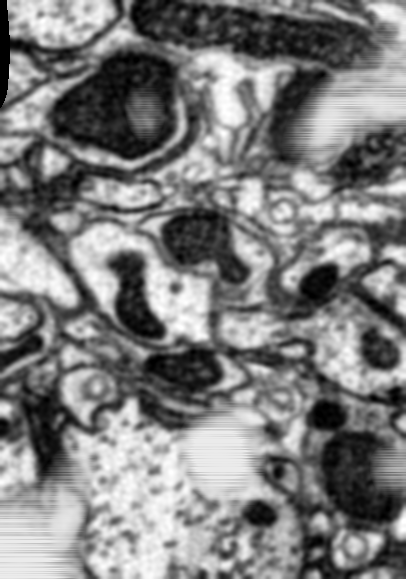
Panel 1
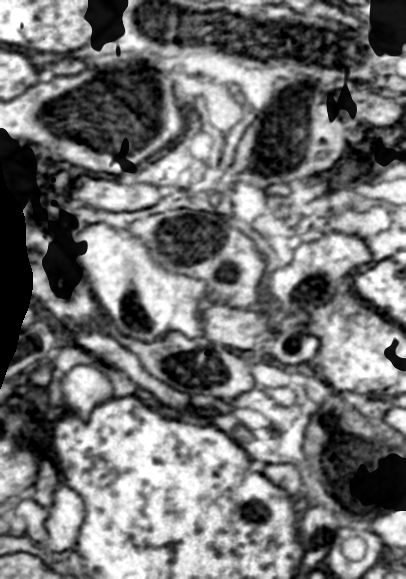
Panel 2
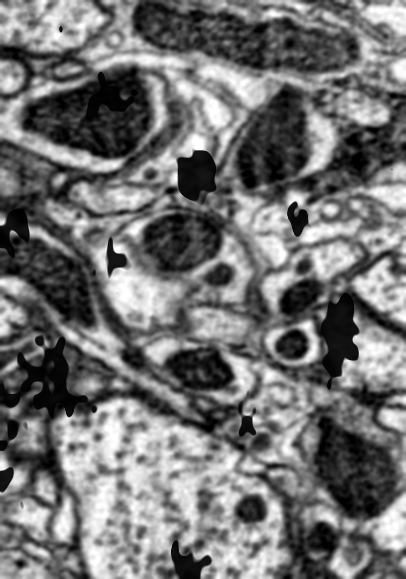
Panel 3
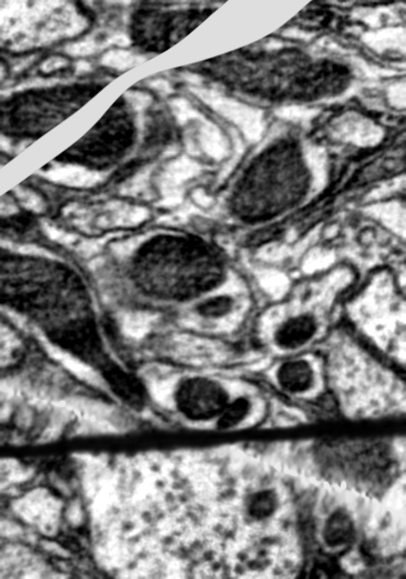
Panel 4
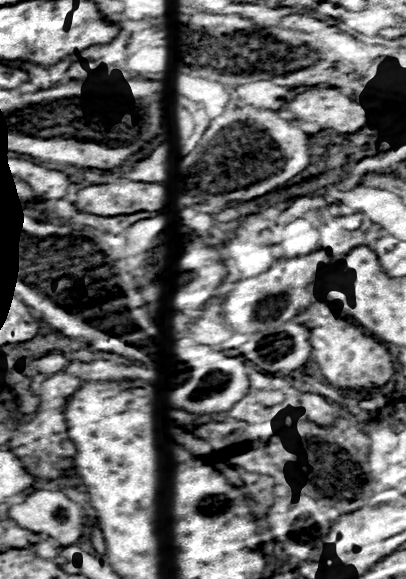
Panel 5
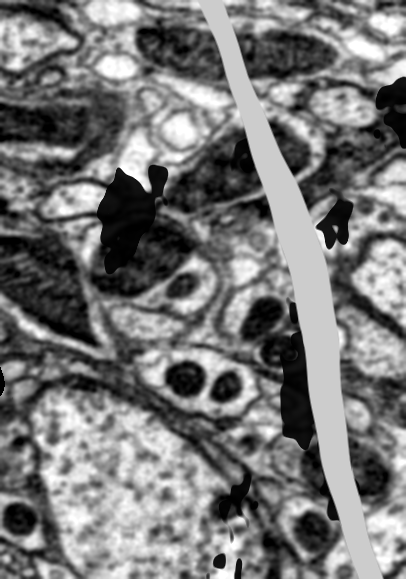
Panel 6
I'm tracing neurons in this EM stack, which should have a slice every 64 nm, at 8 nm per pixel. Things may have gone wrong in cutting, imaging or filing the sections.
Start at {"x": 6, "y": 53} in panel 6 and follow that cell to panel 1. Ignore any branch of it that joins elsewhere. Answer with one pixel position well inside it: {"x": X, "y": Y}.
{"x": 53, "y": 16}

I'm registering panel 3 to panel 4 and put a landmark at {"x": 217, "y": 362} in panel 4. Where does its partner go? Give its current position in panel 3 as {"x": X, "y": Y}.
{"x": 215, "y": 334}

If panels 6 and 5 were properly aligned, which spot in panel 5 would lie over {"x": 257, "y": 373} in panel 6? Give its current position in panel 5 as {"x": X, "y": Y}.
{"x": 250, "y": 369}

